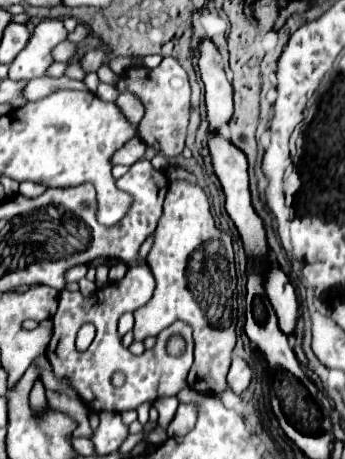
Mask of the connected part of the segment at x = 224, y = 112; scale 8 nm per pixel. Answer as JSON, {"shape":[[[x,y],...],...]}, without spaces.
{"shape":[[[201,38],[197,44],[199,52],[199,74],[205,86],[205,104],[207,104],[207,122],[211,132],[221,132],[227,128],[231,114],[233,114],[233,88],[225,78],[223,68],[215,62],[217,60],[217,46],[209,38]]]}

